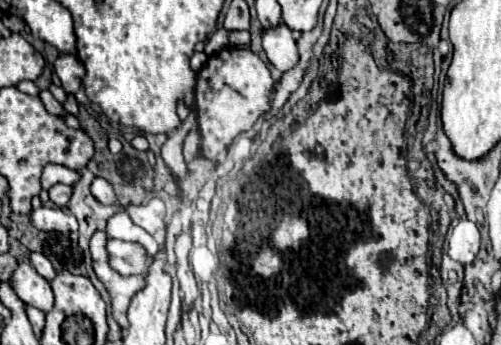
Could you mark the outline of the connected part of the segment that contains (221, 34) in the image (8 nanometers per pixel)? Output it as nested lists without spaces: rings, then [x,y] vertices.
[[[221,27],[221,29],[217,29],[217,31],[207,39],[207,43],[205,43],[205,53],[207,53],[207,55],[213,55],[213,53],[225,49],[227,45],[229,45],[229,31]]]

